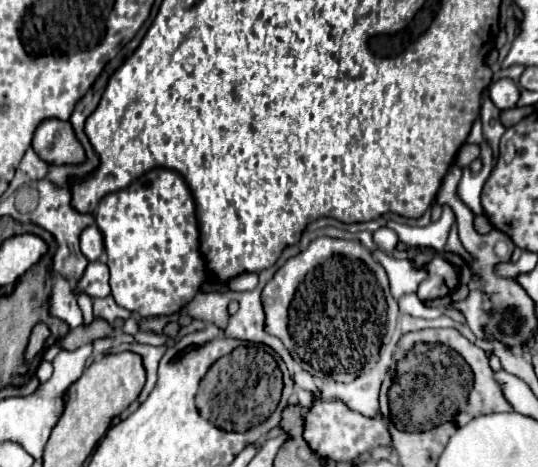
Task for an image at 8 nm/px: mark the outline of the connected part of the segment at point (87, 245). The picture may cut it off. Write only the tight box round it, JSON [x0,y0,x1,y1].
[81,224,103,262]

